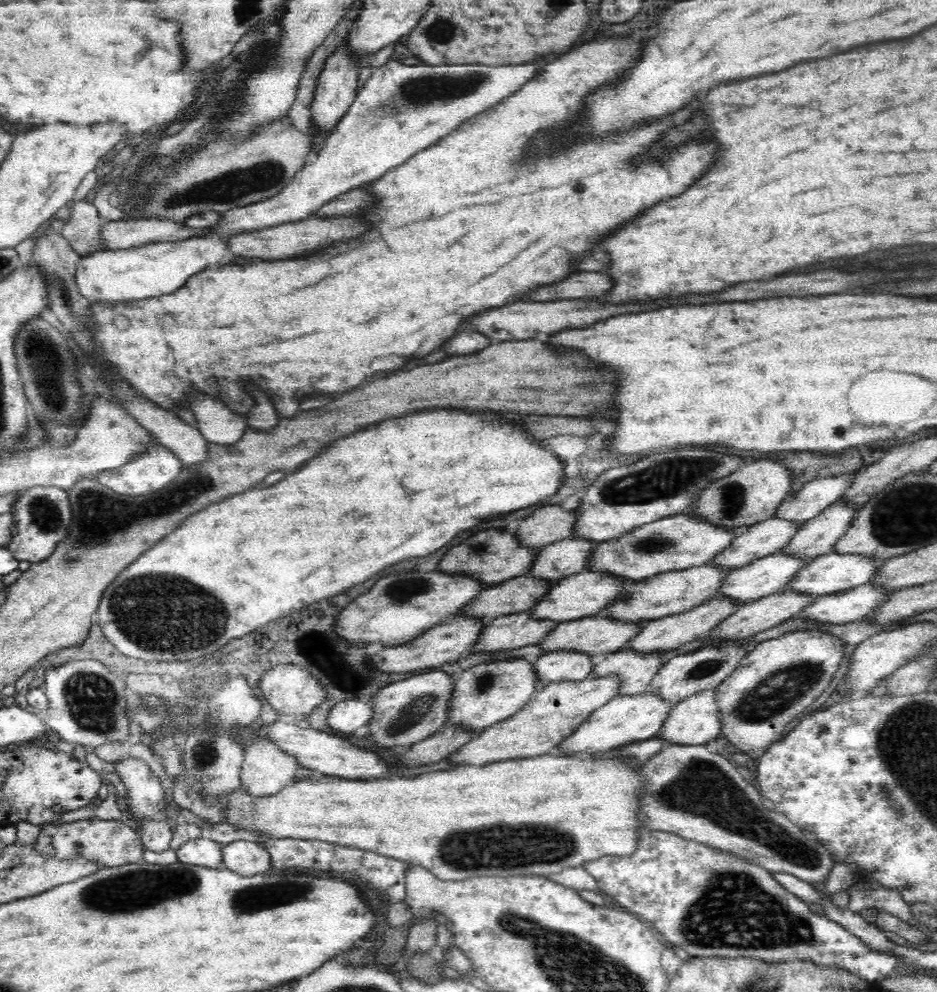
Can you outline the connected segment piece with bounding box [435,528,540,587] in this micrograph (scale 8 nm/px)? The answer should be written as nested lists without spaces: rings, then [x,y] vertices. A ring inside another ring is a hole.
[[[480,530],[476,534],[470,534],[472,538],[465,538],[460,545],[454,547],[435,564],[436,569],[444,574],[461,574],[471,576],[484,586],[498,585],[514,577],[529,574],[529,570],[536,560],[536,554],[540,549],[528,549],[520,545],[514,532],[500,530]]]

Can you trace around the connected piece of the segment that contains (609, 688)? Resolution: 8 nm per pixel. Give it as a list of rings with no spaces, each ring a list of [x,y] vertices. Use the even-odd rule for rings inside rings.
[[[617,676],[588,678],[580,682],[548,682],[538,688],[532,698],[514,716],[486,727],[464,746],[448,756],[452,768],[461,765],[485,766],[494,762],[532,758],[554,753],[556,747],[568,738],[597,708],[617,696],[621,680]]]

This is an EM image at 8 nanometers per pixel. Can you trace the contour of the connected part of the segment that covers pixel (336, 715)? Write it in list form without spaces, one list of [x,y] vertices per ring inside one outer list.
[[[345,700],[335,704],[327,716],[328,726],[340,734],[350,734],[360,726],[366,726],[373,718],[370,700]]]

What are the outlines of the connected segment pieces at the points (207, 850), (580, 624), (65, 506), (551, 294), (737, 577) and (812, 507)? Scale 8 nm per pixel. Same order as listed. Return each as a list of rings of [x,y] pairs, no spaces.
[[[198,839],[186,842],[176,851],[177,860],[184,864],[203,867],[223,868],[223,844],[216,839]]]
[[[585,617],[574,621],[565,621],[558,624],[558,628],[548,633],[540,642],[539,646],[543,653],[556,652],[556,650],[575,650],[588,656],[598,654],[610,654],[626,649],[628,641],[646,626],[646,621],[638,623],[624,623],[616,619],[604,619],[602,617]]]
[[[36,486],[23,492],[17,503],[13,504],[14,532],[8,551],[16,561],[31,564],[46,561],[68,536],[68,529],[72,525],[72,510],[67,492],[56,486]]]
[[[576,272],[568,276],[564,282],[548,286],[548,288],[538,288],[530,296],[522,300],[532,300],[534,302],[552,302],[552,300],[572,300],[578,298],[598,298],[612,290],[614,280],[612,276],[598,274],[598,272]]]
[[[783,552],[772,553],[765,558],[760,558],[746,566],[735,568],[730,571],[722,581],[718,589],[717,596],[719,598],[729,598],[737,604],[752,602],[758,598],[776,594],[786,588],[789,580],[796,574],[809,560],[802,561],[786,555]]]
[[[856,473],[828,476],[806,483],[800,491],[785,498],[785,502],[778,506],[775,518],[802,524],[813,520],[843,498],[846,490],[850,490]]]

